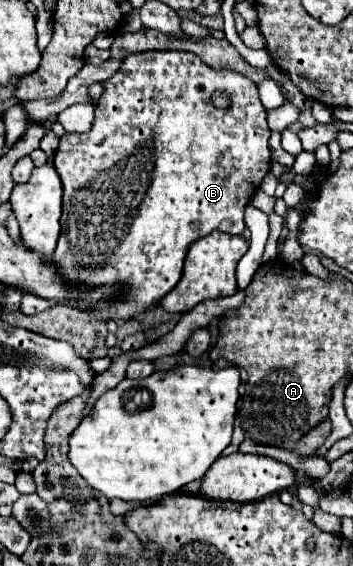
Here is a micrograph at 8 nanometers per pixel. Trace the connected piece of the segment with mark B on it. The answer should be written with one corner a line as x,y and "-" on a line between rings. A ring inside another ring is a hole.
144,51
138,55
128,55
122,61
120,71
104,81
104,95
98,99
96,109
94,109
94,123
92,129
88,133
80,133
80,135
64,135
58,151
54,155
54,165
56,171
60,173
62,185
64,185
64,211
62,211
62,233
58,239
58,247
54,251
54,259
56,259
56,267
60,269
60,273
66,277
66,281
70,281
78,291
86,291
86,287
96,287
96,285
112,285
112,283
124,283
126,289
118,295
120,299
114,301
102,301
100,305
94,305
92,313
102,319
114,319
116,323
122,323
130,317
136,317
140,313
144,313
146,309
150,309
152,305
158,303
158,299
162,299
166,293
170,293
176,283
180,281
182,275
182,265
184,265
184,257
188,253
188,247
198,241
200,237
212,233
212,231
226,231
226,233
234,233
234,235
242,235
242,231
246,229
244,225
244,209
250,201
250,197
256,193
256,189
260,189
260,183
264,179
264,175
270,171
270,161
272,161
272,153
270,153
270,129
266,123
266,109
262,107
260,99
258,99
258,87
254,83
250,83
250,79
246,79
244,75
238,75
236,71
214,71
210,67
206,67
206,63
202,63
202,59
198,59
198,55
188,53
188,51
-
214,91
226,91
232,99
232,107
230,109
216,109
210,101
210,95

